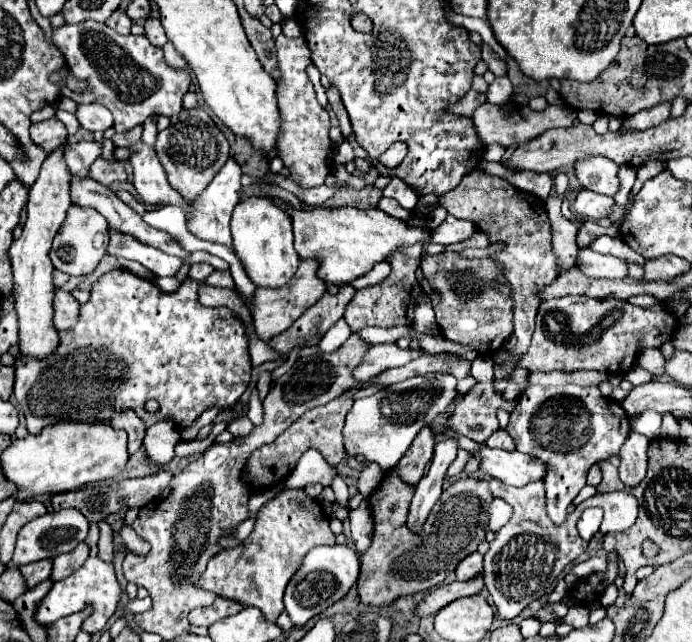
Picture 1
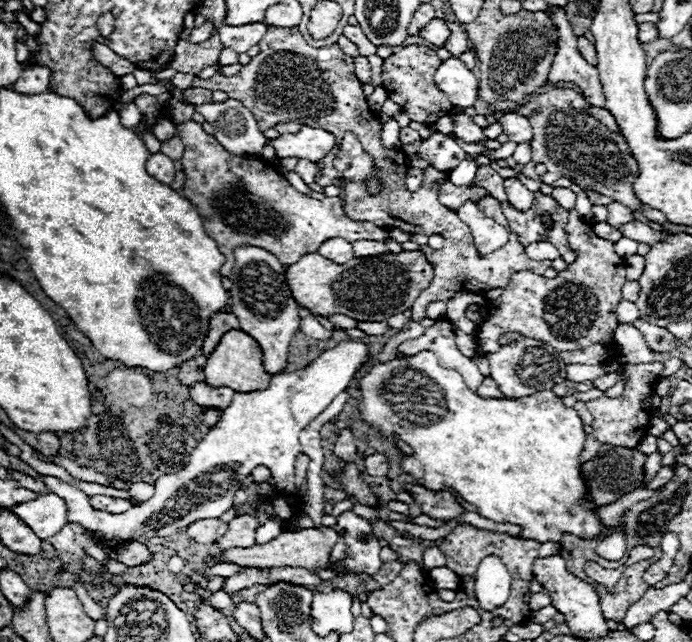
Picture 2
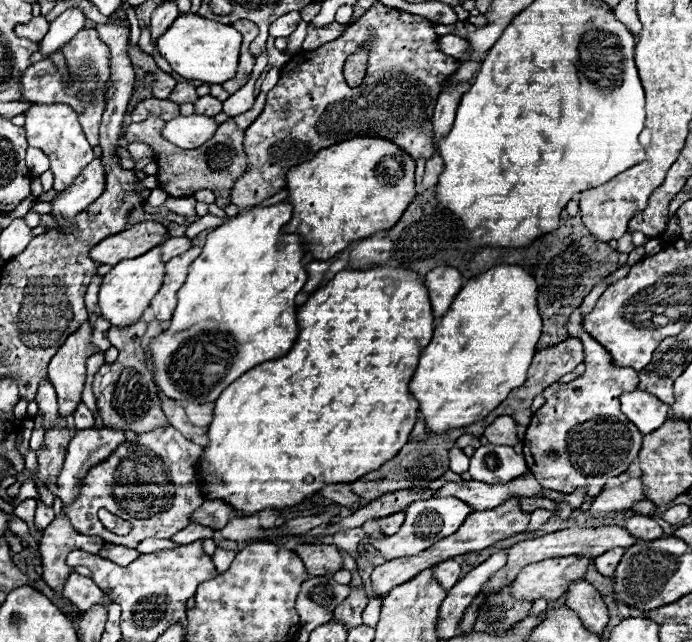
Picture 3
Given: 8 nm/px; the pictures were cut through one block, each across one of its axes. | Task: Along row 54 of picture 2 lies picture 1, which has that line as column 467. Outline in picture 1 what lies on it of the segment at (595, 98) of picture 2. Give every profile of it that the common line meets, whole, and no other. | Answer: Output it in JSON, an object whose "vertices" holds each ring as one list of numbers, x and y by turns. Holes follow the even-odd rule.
{"vertices":[[472,552,468,554,456,568,456,580,458,582,466,582,476,578,482,572,482,554,480,552]]}

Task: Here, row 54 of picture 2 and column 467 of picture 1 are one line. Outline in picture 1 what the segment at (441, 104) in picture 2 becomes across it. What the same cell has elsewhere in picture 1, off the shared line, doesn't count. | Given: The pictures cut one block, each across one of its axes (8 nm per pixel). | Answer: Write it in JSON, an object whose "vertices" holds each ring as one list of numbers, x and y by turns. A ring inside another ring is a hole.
{"vertices":[[478,382,456,402,454,412,448,418,448,428,474,442,486,442,488,436,498,430,496,412,500,408,512,412,515,406,514,401,502,398,494,384]]}

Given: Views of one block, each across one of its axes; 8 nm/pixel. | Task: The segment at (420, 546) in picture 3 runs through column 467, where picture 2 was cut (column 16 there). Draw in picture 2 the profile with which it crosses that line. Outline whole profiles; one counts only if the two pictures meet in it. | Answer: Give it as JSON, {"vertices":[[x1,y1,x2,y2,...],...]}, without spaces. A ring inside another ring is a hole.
{"vertices":[[42,494,36,500,22,502,6,510,10,510,28,528,32,528,40,540,54,536,62,530,62,526,66,526,66,504,56,494]]}

